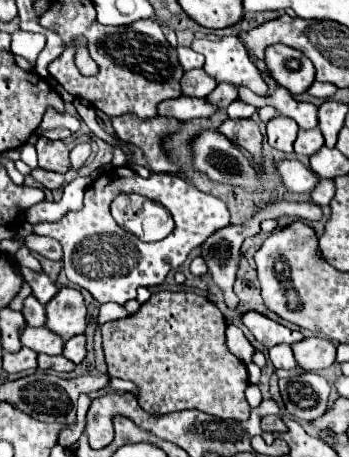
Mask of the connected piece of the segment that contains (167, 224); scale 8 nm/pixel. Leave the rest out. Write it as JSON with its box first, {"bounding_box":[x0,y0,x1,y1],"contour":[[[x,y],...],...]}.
{"bounding_box":[111,196,173,242],"contour":[[[117,196],[111,204],[111,216],[143,242],[163,240],[173,230],[173,218],[167,208],[143,196]]]}

